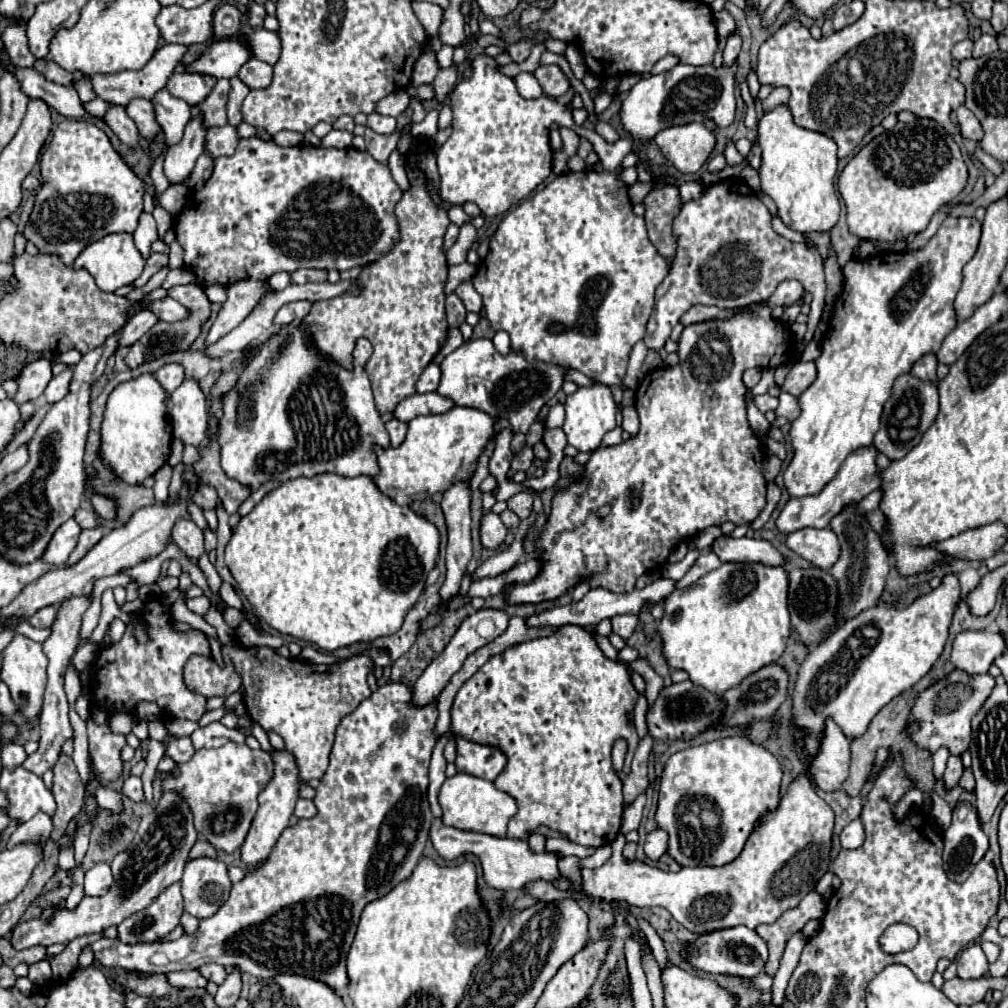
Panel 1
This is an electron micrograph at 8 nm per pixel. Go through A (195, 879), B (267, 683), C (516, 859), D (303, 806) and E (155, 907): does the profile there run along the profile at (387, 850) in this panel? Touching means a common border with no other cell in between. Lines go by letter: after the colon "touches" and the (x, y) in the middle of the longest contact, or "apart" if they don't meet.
A: touches (221, 905)
B: touches (335, 732)
C: touches (430, 828)
D: touches (314, 814)
E: touches (135, 943)

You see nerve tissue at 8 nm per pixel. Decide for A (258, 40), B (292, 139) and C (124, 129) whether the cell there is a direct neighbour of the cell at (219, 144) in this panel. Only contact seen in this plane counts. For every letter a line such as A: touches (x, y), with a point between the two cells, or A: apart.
A: apart
B: apart
C: apart

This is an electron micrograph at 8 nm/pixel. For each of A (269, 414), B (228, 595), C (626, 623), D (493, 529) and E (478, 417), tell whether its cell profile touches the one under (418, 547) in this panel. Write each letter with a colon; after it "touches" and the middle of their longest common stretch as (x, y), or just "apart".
A: touches (328, 472)
B: touches (242, 598)
C: apart
D: apart
E: touches (388, 495)

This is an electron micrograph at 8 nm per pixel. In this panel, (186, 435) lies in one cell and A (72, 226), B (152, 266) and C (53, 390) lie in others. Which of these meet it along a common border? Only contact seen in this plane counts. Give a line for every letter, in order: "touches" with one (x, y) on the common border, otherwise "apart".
A: apart
B: apart
C: apart

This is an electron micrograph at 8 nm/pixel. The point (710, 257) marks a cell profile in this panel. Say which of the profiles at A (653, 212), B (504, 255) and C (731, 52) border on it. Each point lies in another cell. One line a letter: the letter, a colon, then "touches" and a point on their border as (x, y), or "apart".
A: touches (672, 232)
B: touches (653, 301)
C: apart

